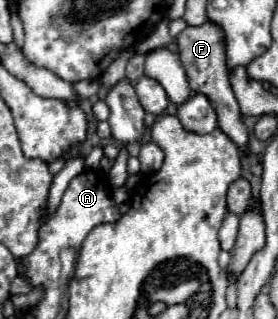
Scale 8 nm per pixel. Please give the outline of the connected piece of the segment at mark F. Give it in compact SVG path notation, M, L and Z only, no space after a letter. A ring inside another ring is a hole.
M209 21L201 27L187 27L177 37L177 43L179 43L179 51L181 51L179 59L183 61L191 89L209 97L209 101L211 101L211 105L213 105L213 109L217 111L217 117L219 117L219 129L237 145L237 149L243 155L249 155L249 133L243 125L237 99L235 99L231 85L229 85L229 73L227 73L227 65L225 65L225 49L223 49L221 29L213 23L209 23Z

